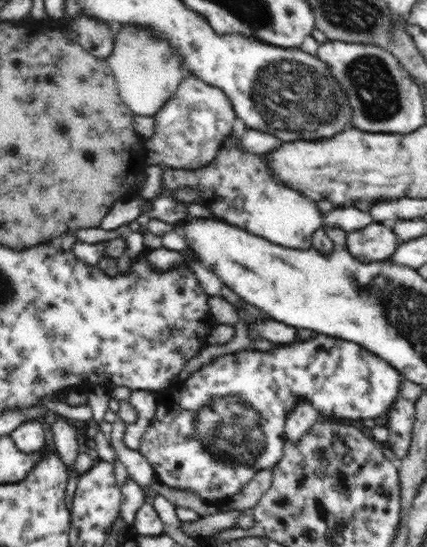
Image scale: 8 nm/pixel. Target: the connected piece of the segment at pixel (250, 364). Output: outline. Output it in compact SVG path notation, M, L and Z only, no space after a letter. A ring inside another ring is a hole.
M318 334L315 338L294 342L293 344L279 345L278 348L266 352L257 350L241 350L231 354L226 354L215 358L209 364L203 365L194 373L191 373L186 380L179 381L170 387L165 388L158 394L158 409L155 409L155 417L152 417L151 423L147 426L143 434L138 451L149 461L153 468L156 481L164 483L167 487L173 489L191 490L197 492L200 497L209 504L217 507L227 502L229 497L239 493L245 485L251 481L251 478L259 470L272 469L279 463L283 457L283 443L285 443L286 434L284 433L285 421L287 415L298 403L297 398L307 399L315 407L315 410L323 417L331 419L357 423L365 419L375 419L389 412L395 401L400 398L400 381L403 376L384 359L371 353L368 349L361 347L349 341L339 340L324 334Z

